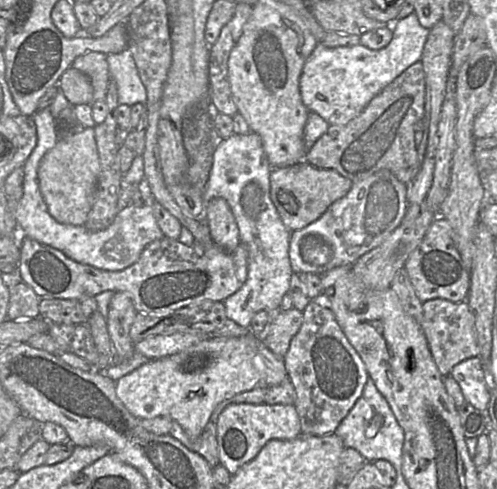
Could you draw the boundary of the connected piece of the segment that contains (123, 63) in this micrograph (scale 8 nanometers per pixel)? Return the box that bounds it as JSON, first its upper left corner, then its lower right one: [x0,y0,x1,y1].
[106,48,146,104]

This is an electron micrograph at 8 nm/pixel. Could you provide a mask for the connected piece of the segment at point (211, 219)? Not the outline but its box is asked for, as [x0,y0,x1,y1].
[206,198,240,253]

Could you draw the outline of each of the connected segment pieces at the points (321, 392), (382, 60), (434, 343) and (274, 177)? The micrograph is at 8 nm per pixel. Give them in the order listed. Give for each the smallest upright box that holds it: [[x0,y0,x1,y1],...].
[[283,298,369,436],[299,12,430,125],[422,298,480,377],[270,161,353,230]]

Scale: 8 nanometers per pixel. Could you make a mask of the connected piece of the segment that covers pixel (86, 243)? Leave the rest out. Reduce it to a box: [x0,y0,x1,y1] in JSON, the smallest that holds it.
[15,87,164,271]

